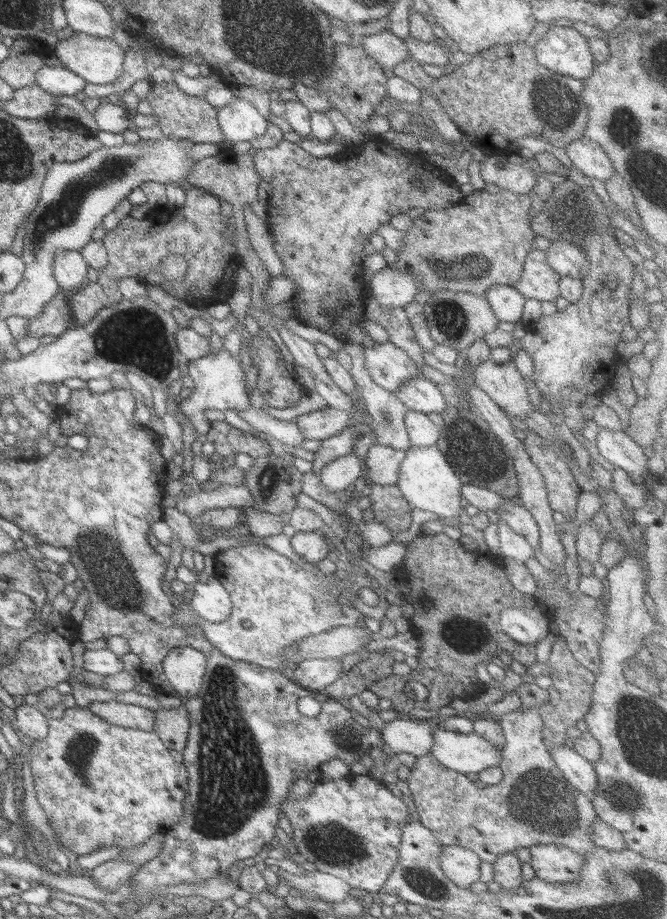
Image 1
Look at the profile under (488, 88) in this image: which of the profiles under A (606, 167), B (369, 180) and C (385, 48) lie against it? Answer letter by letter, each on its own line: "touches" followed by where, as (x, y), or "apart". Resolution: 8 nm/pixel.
A: touches (572, 139)
B: apart
C: touches (400, 61)

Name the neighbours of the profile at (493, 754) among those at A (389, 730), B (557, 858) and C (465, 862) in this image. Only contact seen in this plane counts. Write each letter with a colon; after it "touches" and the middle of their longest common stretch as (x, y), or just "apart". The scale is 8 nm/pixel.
A: touches (431, 737)
B: apart
C: apart

